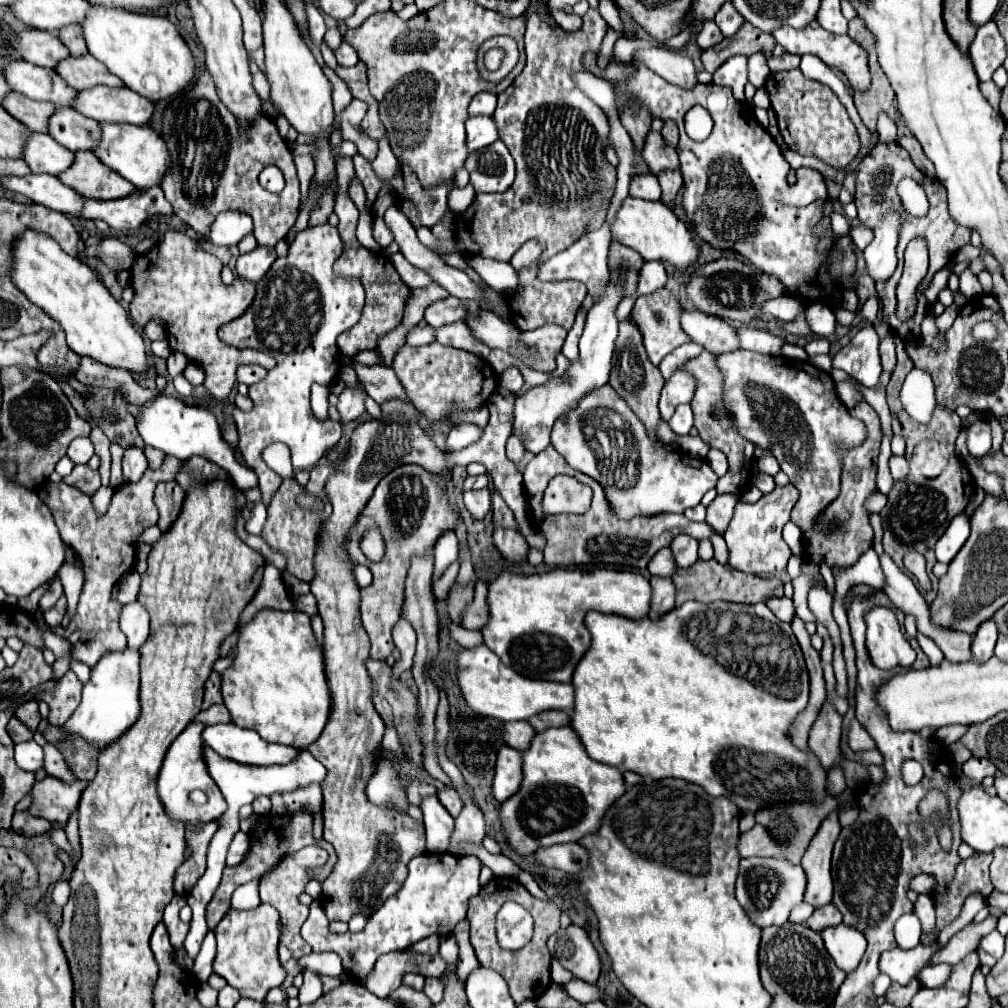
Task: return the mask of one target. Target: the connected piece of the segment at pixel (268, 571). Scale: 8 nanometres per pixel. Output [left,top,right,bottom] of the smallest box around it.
[239,563,295,627]

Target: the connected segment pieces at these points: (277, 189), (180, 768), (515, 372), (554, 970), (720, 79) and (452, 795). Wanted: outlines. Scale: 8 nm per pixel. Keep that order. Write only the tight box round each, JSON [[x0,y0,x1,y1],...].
[[259,165,285,194],[159,723,227,823],[501,367,525,393],[551,961,573,985],[713,55,747,101],[437,787,463,817]]

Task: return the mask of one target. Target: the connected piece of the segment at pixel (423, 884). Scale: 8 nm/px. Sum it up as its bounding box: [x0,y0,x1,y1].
[301,853,481,981]

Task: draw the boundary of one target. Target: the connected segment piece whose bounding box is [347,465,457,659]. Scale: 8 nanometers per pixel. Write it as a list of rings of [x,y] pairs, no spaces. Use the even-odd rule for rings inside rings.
[[[401,465],[393,469],[389,475],[385,475],[377,485],[373,497],[367,503],[367,509],[361,513],[347,543],[351,559],[355,563],[365,565],[373,573],[373,585],[361,589],[361,617],[363,627],[371,639],[373,659],[387,659],[395,649],[391,629],[403,617],[405,577],[413,557],[425,557],[425,553],[435,547],[437,539],[443,533],[455,529],[457,529],[457,513],[449,505],[445,481],[439,475],[429,473],[419,465]],[[371,527],[377,527],[385,541],[385,555],[379,563],[369,561],[367,557],[355,557],[355,551],[361,551],[359,545],[363,533]]]

